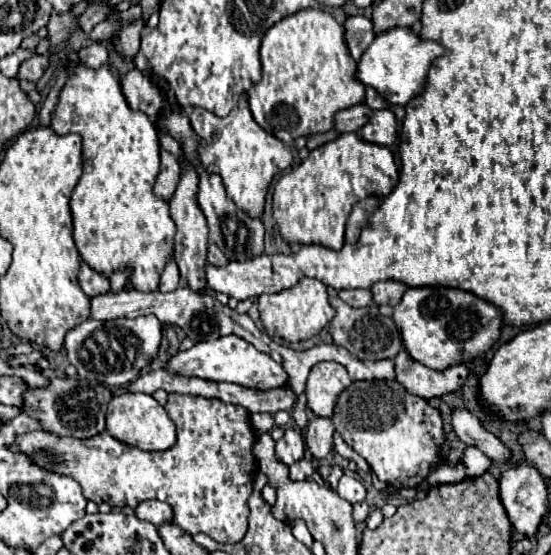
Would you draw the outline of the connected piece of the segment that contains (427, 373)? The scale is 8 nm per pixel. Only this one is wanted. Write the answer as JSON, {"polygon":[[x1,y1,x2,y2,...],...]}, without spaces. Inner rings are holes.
{"polygon":[[405,349,399,351,399,355,393,359,395,363,395,379,411,393,423,399,441,397,445,393,453,393,463,387,469,367,467,365,453,365,445,371,433,371,419,361,411,359]]}

